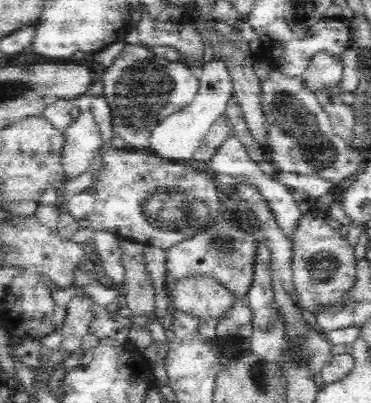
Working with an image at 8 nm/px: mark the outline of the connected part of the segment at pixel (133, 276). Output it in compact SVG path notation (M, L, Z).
M119 237L124 264L122 292L133 317L155 315L155 289L144 265L145 246Z

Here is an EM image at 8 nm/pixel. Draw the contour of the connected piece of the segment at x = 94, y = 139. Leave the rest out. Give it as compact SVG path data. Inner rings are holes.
M90 110L81 112L77 118L73 119L70 126L63 133L65 144L61 154L61 165L68 179L76 178L76 176L84 174L90 168L92 158L102 153L106 146L102 145L103 139L101 138L100 130Z

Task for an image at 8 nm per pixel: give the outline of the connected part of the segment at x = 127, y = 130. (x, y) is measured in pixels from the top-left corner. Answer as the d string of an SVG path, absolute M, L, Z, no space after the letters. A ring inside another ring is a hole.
M126 45L112 68L104 70L102 80L102 95L110 106L115 136L122 138L128 148L147 151L151 130L170 114L190 106L196 98L200 75L200 67L190 69L184 62L155 57L150 48L143 45Z

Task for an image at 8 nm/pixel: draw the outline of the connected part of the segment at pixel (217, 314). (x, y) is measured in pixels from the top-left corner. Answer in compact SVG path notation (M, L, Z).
M210 275L180 280L172 288L171 310L194 315L202 322L221 319L234 304L234 295Z

